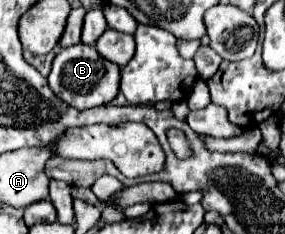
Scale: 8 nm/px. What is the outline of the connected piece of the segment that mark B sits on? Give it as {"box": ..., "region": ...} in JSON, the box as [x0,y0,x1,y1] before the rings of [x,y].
{"box":[49,42,121,110],"region":[[[79,42],[77,46],[61,48],[49,72],[49,86],[53,88],[53,92],[77,110],[109,104],[119,94],[119,80],[121,80],[121,68],[99,56],[95,46],[83,42]]]}

